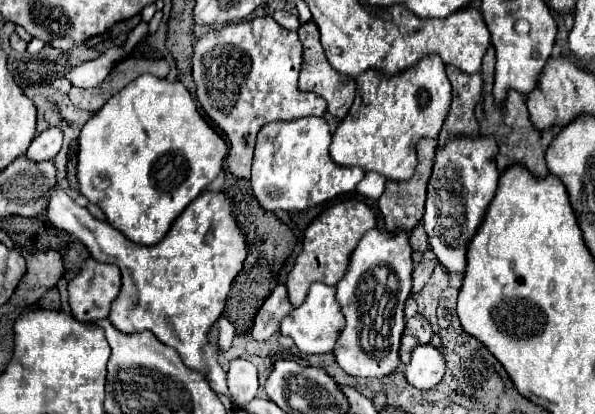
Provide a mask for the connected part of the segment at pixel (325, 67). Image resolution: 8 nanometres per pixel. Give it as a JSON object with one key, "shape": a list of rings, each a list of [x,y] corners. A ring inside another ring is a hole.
{"shape":[[[313,20],[301,24],[299,30],[297,30],[297,34],[299,34],[299,40],[303,44],[303,66],[301,66],[301,74],[299,74],[299,90],[301,92],[315,92],[315,94],[323,96],[327,100],[327,104],[329,104],[327,110],[333,116],[337,116],[339,120],[343,120],[345,114],[347,114],[347,110],[353,104],[353,98],[355,98],[355,90],[357,90],[355,88],[355,78],[339,74],[339,72],[335,72],[331,68],[331,64],[325,58],[323,46],[319,42],[319,30],[317,30],[317,26],[315,26]]]}

